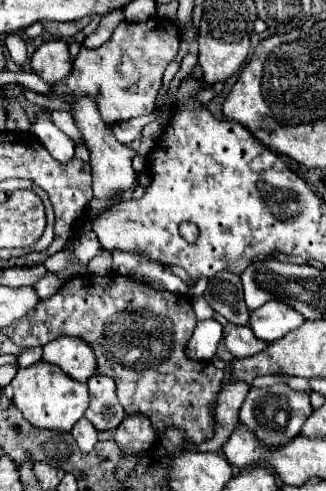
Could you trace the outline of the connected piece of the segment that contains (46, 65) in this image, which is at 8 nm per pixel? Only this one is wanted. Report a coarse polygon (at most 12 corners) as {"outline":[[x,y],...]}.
{"outline":[[61,39],[43,43],[31,67],[55,85],[69,77],[73,59]]}

